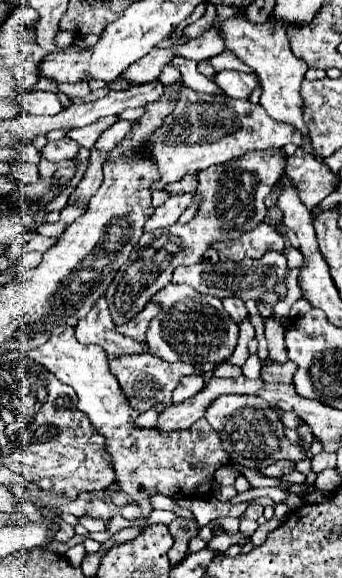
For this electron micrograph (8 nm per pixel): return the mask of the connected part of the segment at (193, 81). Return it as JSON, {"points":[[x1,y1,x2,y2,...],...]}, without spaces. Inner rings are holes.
{"points":[[176,56,176,58,172,58,172,60,174,60,172,66,182,72,182,78,184,78,184,82,186,82,188,88,192,88,192,90,196,90,196,92,212,92,212,94,214,94,214,92,216,92,216,94,220,92,218,86,212,82,212,78,206,78,206,76,198,74,198,70,196,70,196,64,198,64,198,62,186,60,186,58,180,58,180,56]]}

